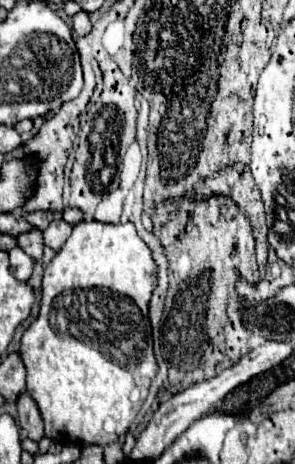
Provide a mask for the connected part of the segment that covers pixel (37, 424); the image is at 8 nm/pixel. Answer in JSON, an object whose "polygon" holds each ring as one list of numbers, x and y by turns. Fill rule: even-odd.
{"polygon":[[21,393,17,399,17,421,33,441,39,441,43,437,43,417,29,393]]}

